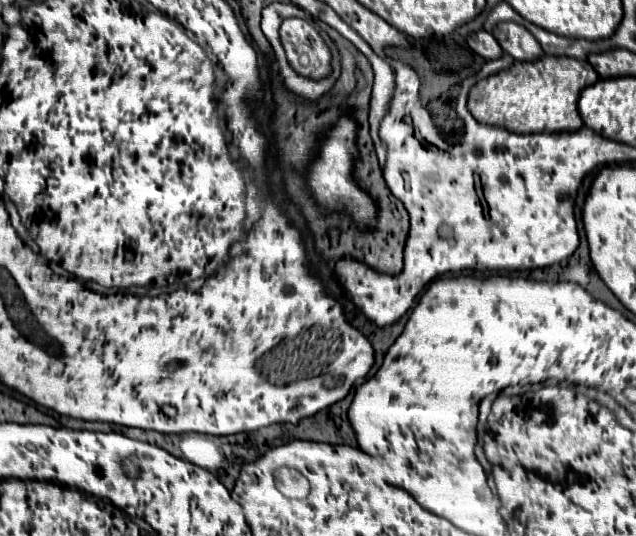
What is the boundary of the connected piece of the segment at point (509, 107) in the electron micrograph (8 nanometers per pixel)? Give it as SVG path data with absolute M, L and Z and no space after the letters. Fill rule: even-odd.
M545 54L533 62L515 62L511 68L479 80L471 88L467 108L475 120L501 126L515 134L579 130L583 126L577 110L579 94L597 80L599 74L587 60Z

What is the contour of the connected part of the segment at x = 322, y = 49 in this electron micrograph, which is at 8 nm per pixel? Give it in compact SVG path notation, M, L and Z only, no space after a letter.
M287 18L281 24L281 44L293 70L311 80L327 78L331 68L331 50L321 34L301 18Z

